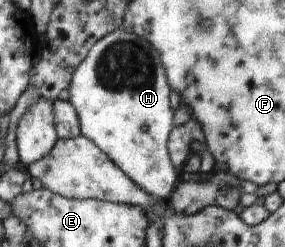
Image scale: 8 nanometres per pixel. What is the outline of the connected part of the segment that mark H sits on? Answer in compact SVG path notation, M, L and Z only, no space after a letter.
M117 29L100 38L74 70L69 102L79 114L82 134L110 156L124 174L155 200L166 202L176 186L169 151L174 112L160 52L147 39Z

